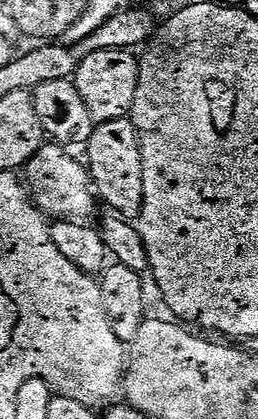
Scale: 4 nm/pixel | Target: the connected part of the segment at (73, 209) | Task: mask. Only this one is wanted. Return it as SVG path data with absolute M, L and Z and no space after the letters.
M57 142L43 143L39 152L26 165L24 176L27 176L25 179L35 203L47 217L85 221L94 212L94 200L96 204L94 181L90 179L89 167L66 152L69 151Z

